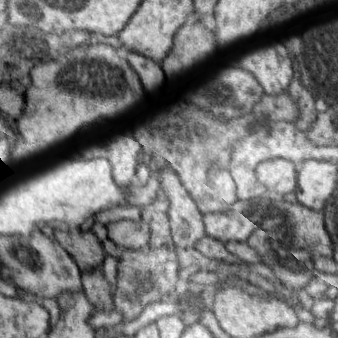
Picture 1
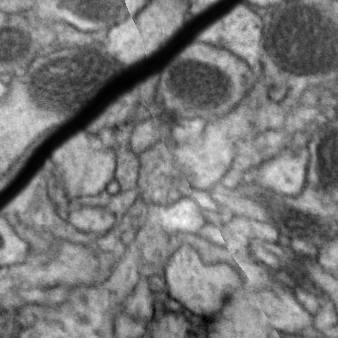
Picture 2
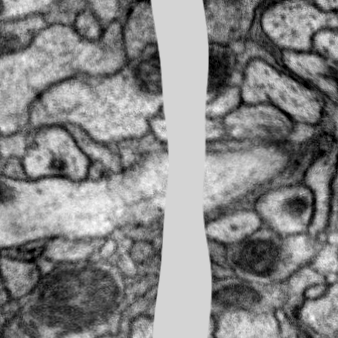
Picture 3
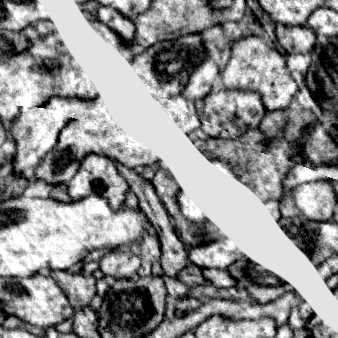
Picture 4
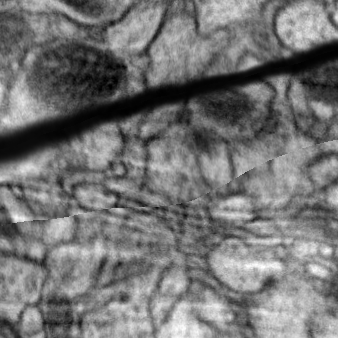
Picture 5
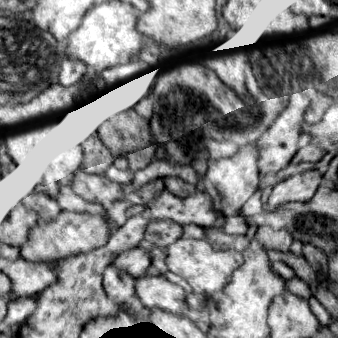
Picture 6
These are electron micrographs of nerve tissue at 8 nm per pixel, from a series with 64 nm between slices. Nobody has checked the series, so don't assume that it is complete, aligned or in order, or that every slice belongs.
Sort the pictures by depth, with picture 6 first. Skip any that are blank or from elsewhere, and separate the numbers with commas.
6, 2, 5, 1, 4, 3

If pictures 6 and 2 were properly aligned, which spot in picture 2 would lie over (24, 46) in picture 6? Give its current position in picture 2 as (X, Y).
(90, 76)

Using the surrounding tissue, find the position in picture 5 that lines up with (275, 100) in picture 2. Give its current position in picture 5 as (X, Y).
(301, 130)

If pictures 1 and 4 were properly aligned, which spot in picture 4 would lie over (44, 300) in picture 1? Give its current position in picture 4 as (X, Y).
(35, 327)

